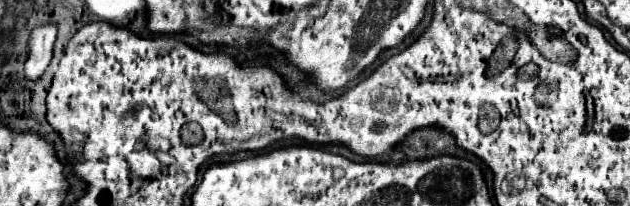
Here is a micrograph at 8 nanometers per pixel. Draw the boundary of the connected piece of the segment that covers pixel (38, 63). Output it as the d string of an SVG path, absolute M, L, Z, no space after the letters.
M45 25L41 29L35 29L29 41L29 59L25 63L25 79L27 81L39 81L45 69L51 63L53 55L53 43L55 43L57 29L53 25Z

